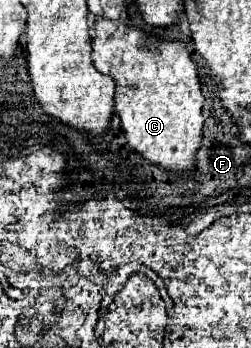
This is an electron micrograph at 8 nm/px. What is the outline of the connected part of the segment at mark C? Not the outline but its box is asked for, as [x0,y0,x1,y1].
[92,21,204,175]

